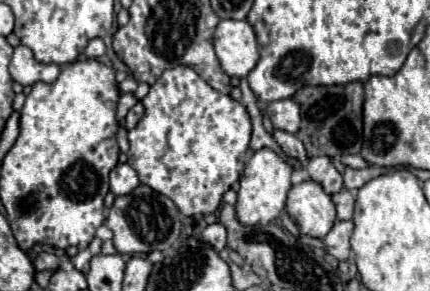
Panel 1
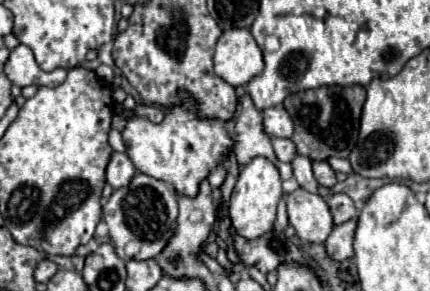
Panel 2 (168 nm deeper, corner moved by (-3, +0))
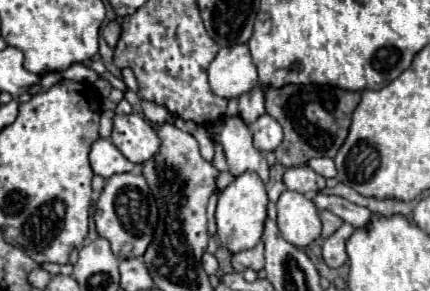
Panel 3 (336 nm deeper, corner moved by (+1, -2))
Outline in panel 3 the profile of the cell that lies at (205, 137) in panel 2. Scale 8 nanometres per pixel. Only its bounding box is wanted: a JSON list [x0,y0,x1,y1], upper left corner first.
[112,114,160,164]

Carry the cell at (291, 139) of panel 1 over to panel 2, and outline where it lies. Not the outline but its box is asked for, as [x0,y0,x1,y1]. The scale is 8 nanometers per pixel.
[292,154,328,196]

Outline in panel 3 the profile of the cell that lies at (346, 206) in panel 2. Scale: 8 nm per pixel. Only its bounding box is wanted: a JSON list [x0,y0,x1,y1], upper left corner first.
[320,210,342,238]

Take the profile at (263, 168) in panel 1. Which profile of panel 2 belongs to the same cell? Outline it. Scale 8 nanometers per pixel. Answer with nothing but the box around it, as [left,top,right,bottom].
[228,158,282,240]

